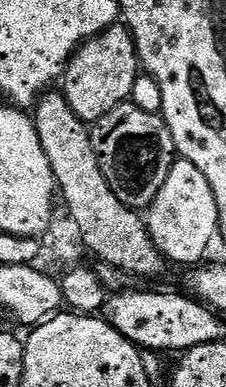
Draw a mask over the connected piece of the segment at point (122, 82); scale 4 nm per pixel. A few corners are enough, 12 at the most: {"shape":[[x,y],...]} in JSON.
{"shape":[[118,24],[77,47],[71,112],[95,124],[134,97],[139,59]]}

